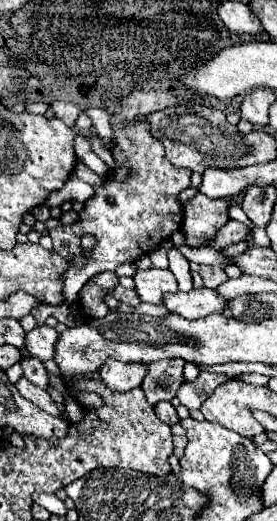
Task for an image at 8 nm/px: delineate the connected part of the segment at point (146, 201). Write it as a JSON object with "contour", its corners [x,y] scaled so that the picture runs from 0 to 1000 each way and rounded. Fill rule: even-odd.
{"contour":[[[480,177],[451,184],[437,200],[444,211],[408,223],[408,303],[422,307],[430,326],[394,330],[394,338],[379,338],[372,357],[343,357],[343,376],[307,388],[307,399],[285,407],[285,426],[177,441],[177,453],[191,457],[191,480],[264,499],[256,518],[242,518],[242,530],[227,534],[227,568],[242,580],[271,580],[285,557],[336,530],[379,518],[415,518],[444,503],[487,503],[502,499],[502,491],[617,461],[617,449],[639,445],[661,426],[661,403],[639,388],[639,376],[682,357],[690,330],[625,319],[596,307],[588,276],[545,261],[531,234],[480,234],[495,219],[545,219],[581,207],[639,203],[661,196],[617,184],[610,177]],[[394,376],[415,384],[408,392],[386,388]],[[300,449],[336,449],[357,461],[314,507],[300,503],[285,468]]]}

